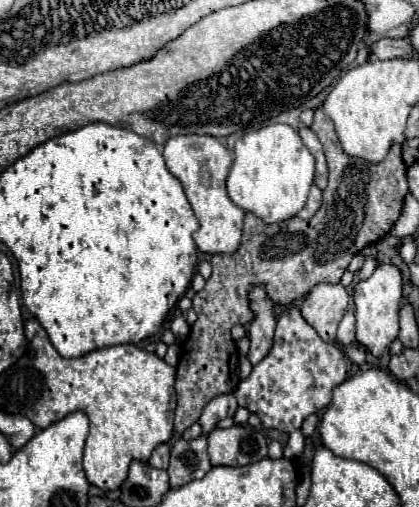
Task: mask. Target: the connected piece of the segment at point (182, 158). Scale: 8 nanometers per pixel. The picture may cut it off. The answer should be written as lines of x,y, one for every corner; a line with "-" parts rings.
175,135
167,139
163,157
171,175
175,175
183,183
187,199
201,223
201,229
193,233
199,251
209,255
235,253
241,241
245,211
239,209
225,191
225,179
233,163
233,155
229,153
229,149
211,135

